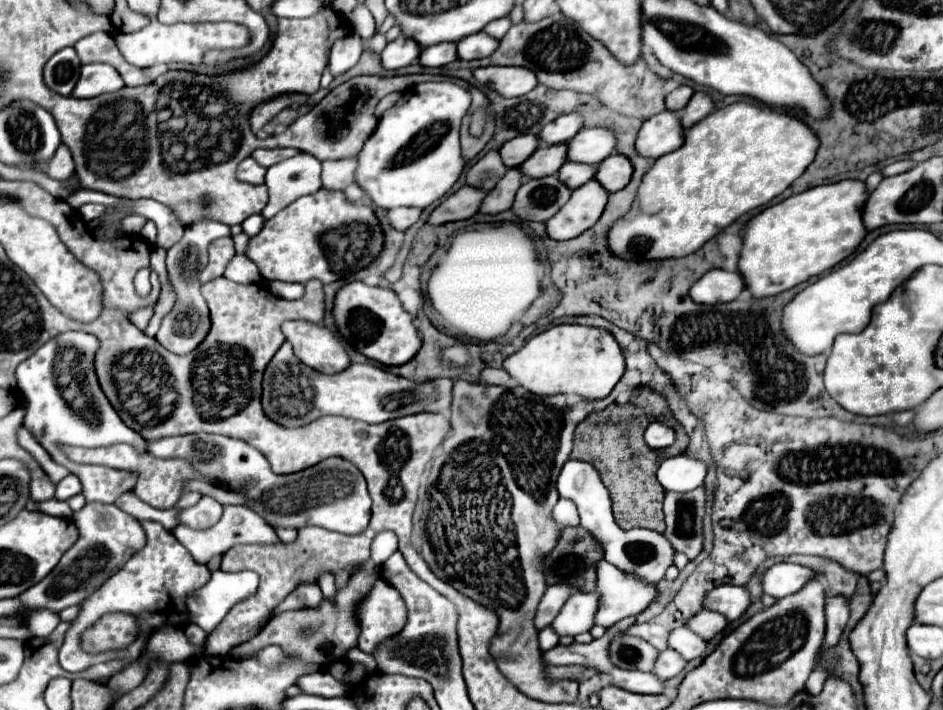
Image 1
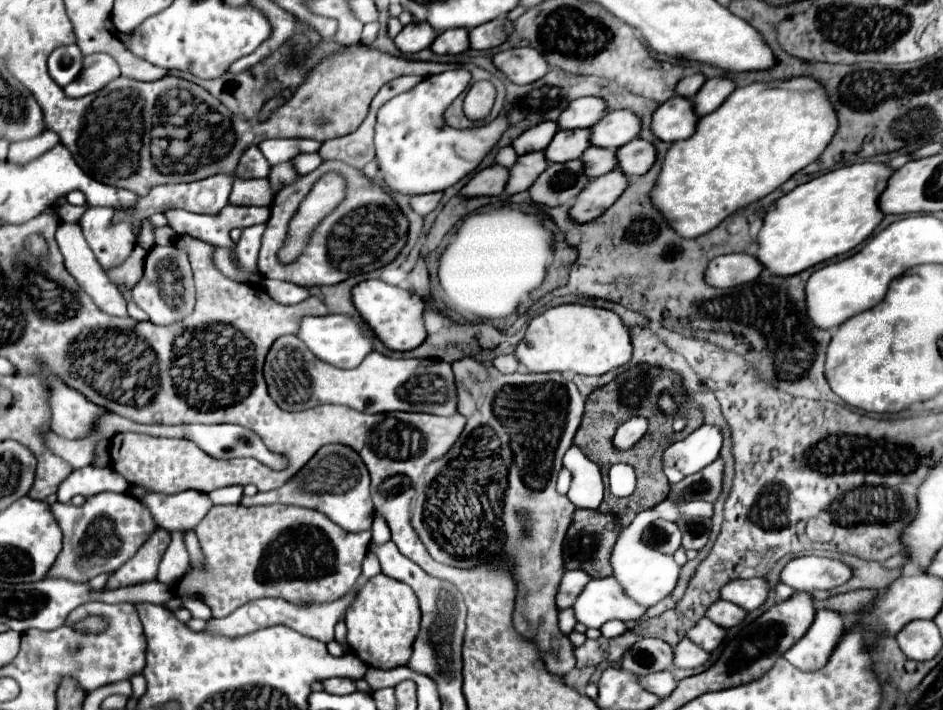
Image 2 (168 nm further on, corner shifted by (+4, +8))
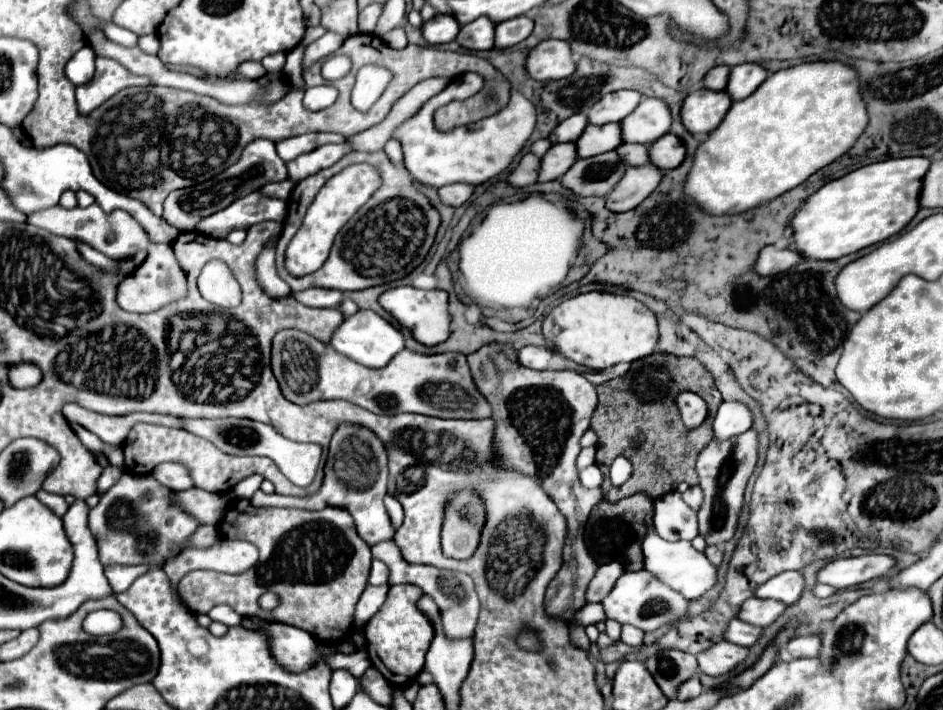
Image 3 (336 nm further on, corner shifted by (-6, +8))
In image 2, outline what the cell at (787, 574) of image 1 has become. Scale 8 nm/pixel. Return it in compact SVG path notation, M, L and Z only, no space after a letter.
M796 557L782 571L782 583L796 591L826 591L844 585L852 577L850 565L828 557Z

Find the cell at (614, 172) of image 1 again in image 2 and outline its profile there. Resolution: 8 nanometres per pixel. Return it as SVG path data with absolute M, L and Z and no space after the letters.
M634 139L618 149L618 167L628 177L644 175L656 161L656 147L650 141Z

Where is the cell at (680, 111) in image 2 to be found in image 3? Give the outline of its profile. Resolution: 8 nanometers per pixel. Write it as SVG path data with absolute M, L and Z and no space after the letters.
M698 89L684 99L680 109L680 121L692 135L710 133L722 123L730 105L732 101L726 91Z

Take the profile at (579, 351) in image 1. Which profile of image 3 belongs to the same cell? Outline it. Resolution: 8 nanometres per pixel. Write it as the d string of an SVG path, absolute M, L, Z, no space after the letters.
M600 291L582 293L562 301L544 317L542 333L560 355L592 371L648 357L658 343L656 317L650 313L648 307L632 297Z

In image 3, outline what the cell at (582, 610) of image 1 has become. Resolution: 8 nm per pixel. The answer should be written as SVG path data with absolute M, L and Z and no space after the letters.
M642 569L642 571L624 573L612 587L612 593L608 593L608 597L604 597L604 601L600 603L604 607L606 619L614 619L618 623L630 623L642 631L654 631L660 625L678 621L686 613L688 601L670 587L658 583L648 571Z

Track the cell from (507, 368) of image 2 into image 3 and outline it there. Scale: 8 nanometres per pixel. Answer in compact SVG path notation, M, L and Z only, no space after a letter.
M522 347L518 351L518 361L520 365L528 367L528 369L546 369L546 363L550 361L552 351L548 347Z

